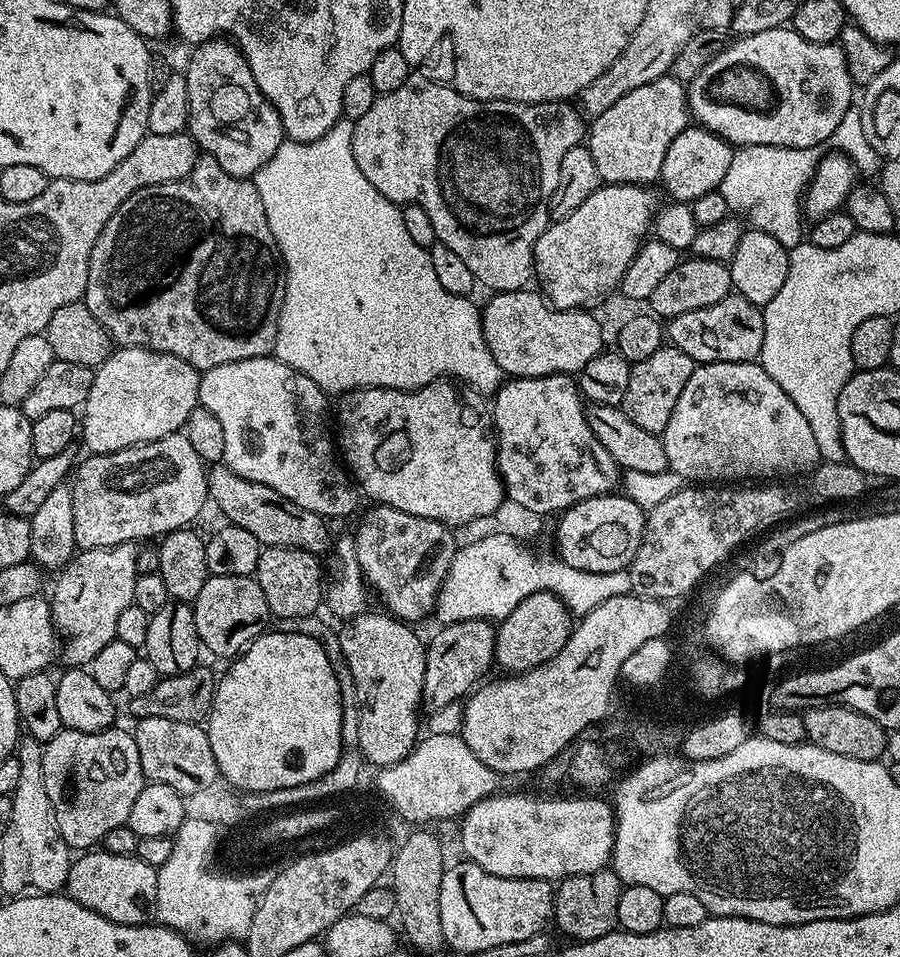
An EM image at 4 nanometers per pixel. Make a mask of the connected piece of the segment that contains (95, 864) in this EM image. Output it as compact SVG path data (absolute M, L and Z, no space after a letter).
M88 850L77 855L68 867L66 892L74 902L86 906L86 910L94 910L94 914L102 914L102 918L110 918L110 922L126 926L150 924L156 915L156 871L137 855L123 856L103 850Z

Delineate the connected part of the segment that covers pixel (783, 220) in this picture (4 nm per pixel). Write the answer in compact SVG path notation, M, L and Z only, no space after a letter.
M745 144L733 151L726 178L722 178L718 191L722 198L726 198L729 213L743 218L755 231L778 238L783 248L791 250L802 243L806 236L802 197L821 159L820 148Z

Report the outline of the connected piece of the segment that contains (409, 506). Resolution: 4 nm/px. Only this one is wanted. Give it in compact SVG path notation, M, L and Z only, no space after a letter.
M441 378L413 392L356 388L353 392L343 393L339 400L340 409L334 412L338 448L359 491L363 495L365 492L372 502L449 526L492 516L499 510L500 503L505 503L504 484L496 468L496 429L492 427L492 409L489 401L471 386L452 378Z

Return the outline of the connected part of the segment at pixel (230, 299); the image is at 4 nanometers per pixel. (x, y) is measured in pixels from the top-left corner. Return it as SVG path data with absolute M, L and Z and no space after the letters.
M204 154L197 159L194 170L190 170L186 178L139 188L137 192L130 194L130 198L126 198L126 202L122 202L122 206L118 206L110 222L106 222L98 242L94 242L82 303L88 307L90 314L94 314L94 318L98 318L98 322L102 322L102 326L117 345L174 354L174 358L182 358L182 362L190 362L190 366L203 370L226 366L226 362L242 362L246 358L275 353L280 304L284 300L284 282L284 265L280 259L280 251L274 242L274 234L270 234L270 222L266 222L266 210L262 210L262 198L255 183L251 179L243 180L234 174L226 174L226 170L218 166L215 158Z

